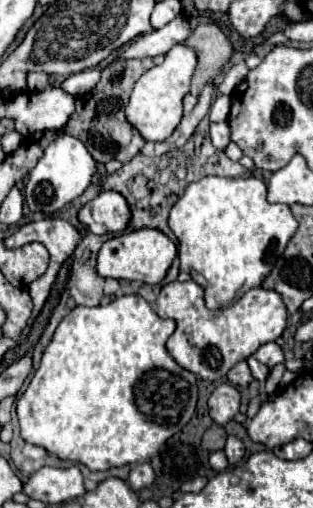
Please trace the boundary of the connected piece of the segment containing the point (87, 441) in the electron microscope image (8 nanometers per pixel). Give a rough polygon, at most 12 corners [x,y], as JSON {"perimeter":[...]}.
{"perimeter":[[73,308],[17,402],[21,438],[91,472],[191,420],[175,322]]}

